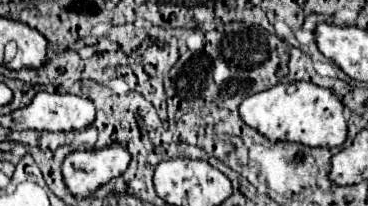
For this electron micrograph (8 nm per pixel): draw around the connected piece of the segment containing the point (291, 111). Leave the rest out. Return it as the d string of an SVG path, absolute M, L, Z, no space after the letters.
M309 82L277 84L269 90L247 96L239 106L239 114L247 126L255 128L269 140L301 142L311 148L335 148L347 138L345 104L333 90Z

